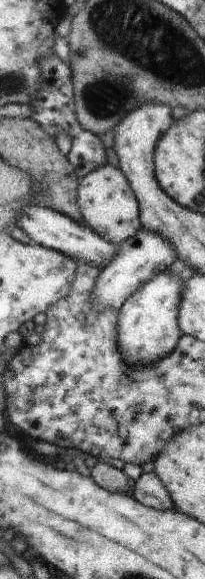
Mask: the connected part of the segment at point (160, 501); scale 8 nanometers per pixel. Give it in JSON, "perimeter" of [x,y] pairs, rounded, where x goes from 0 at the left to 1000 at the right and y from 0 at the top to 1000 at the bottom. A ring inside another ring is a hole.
{"perimeter":[[[693,817],[629,851],[659,865],[727,879],[824,883],[854,877],[829,851],[751,817]]]}

